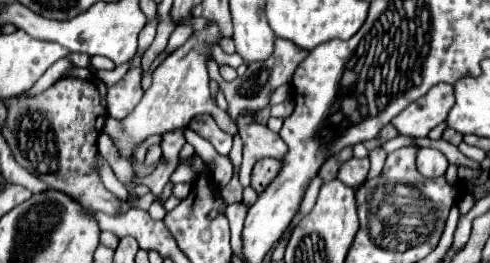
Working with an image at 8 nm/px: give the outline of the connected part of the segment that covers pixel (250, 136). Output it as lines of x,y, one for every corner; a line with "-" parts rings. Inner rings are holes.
239,124
239,136
243,140
243,164
239,172
239,180
243,186
251,184
251,170
255,162
263,158
277,158
283,162
285,158
285,142
273,130
263,124

